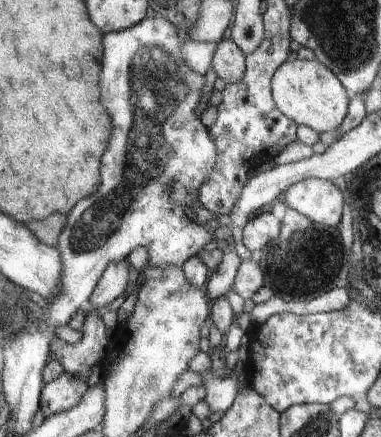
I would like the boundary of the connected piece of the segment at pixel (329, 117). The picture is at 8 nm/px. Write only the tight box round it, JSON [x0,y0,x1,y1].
[273,59,348,134]

